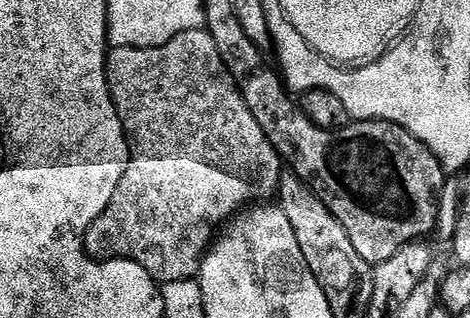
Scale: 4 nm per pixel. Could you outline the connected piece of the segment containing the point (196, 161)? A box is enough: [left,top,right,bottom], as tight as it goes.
[85,28,281,285]

